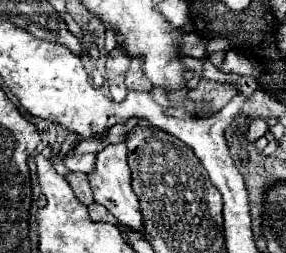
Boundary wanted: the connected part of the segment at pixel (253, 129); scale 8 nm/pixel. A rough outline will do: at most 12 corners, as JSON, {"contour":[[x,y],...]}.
{"contour":[[253,120],[249,124],[251,140],[265,136],[269,132],[267,122]]}

